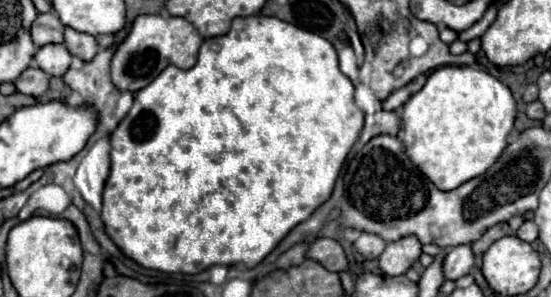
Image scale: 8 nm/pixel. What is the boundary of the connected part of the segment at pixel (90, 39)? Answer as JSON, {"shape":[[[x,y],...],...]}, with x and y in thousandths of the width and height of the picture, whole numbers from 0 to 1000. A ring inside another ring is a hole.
{"shape":[[[120,94],[120,114],[116,114],[116,155],[123,162],[127,182],[142,189],[145,202],[160,209],[174,189],[174,175],[181,168],[178,141],[171,121],[163,114],[149,114],[149,108],[138,108],[131,94]]]}

